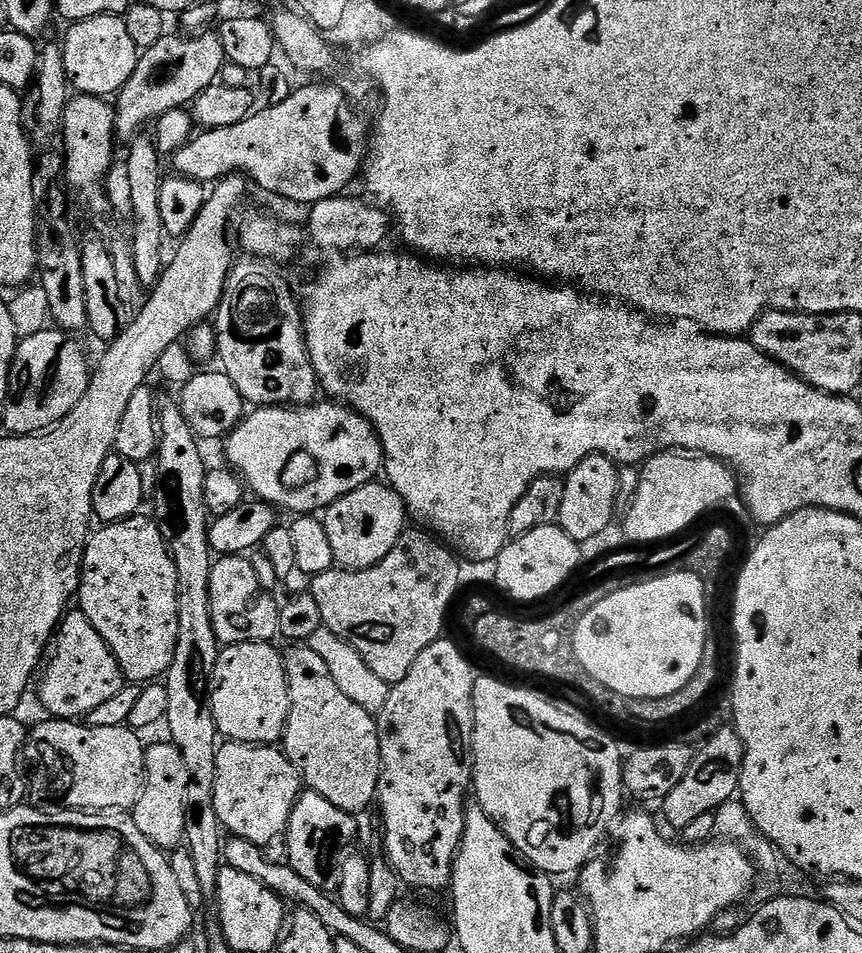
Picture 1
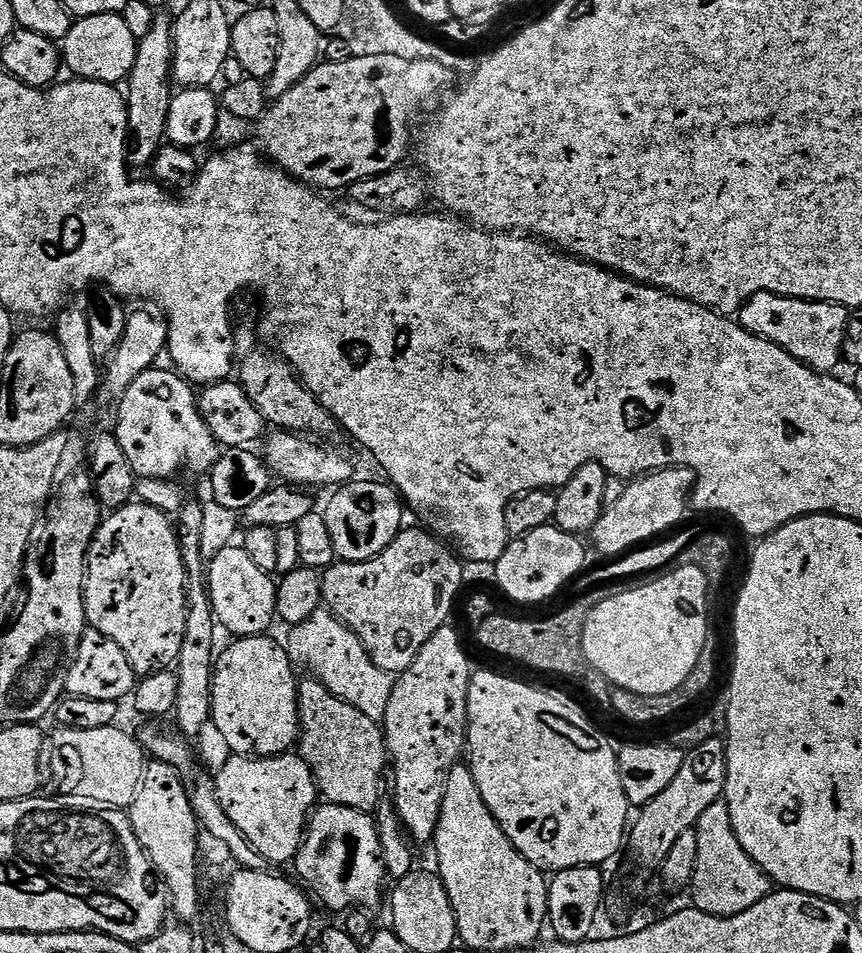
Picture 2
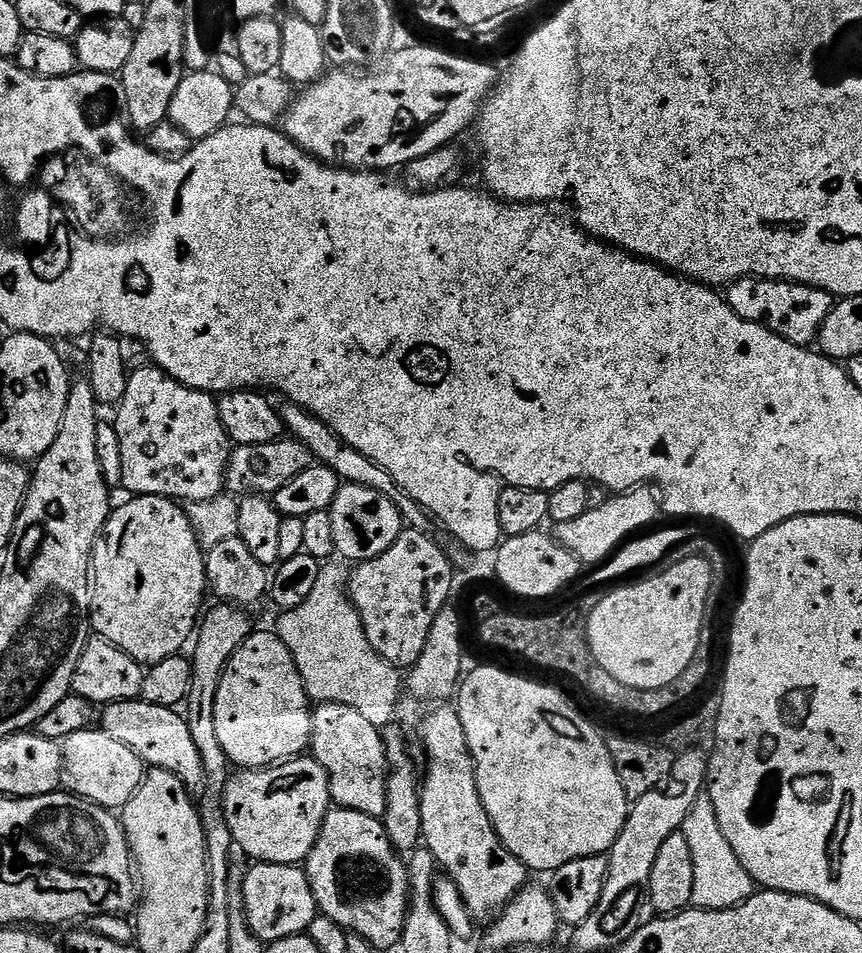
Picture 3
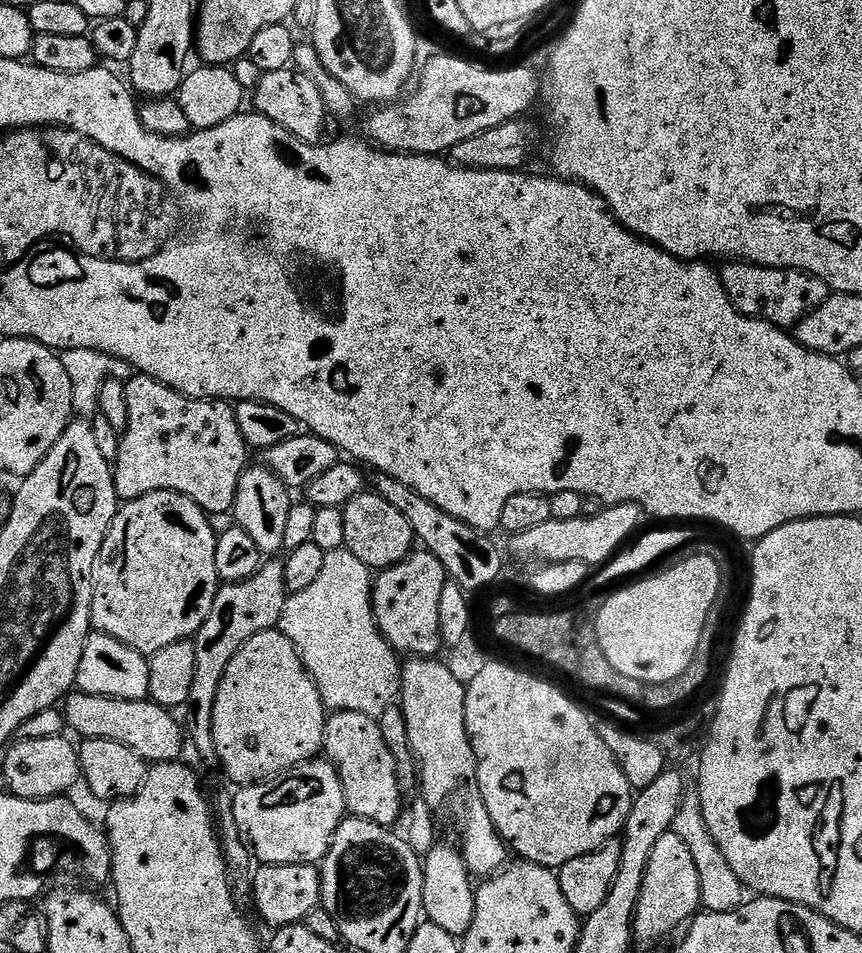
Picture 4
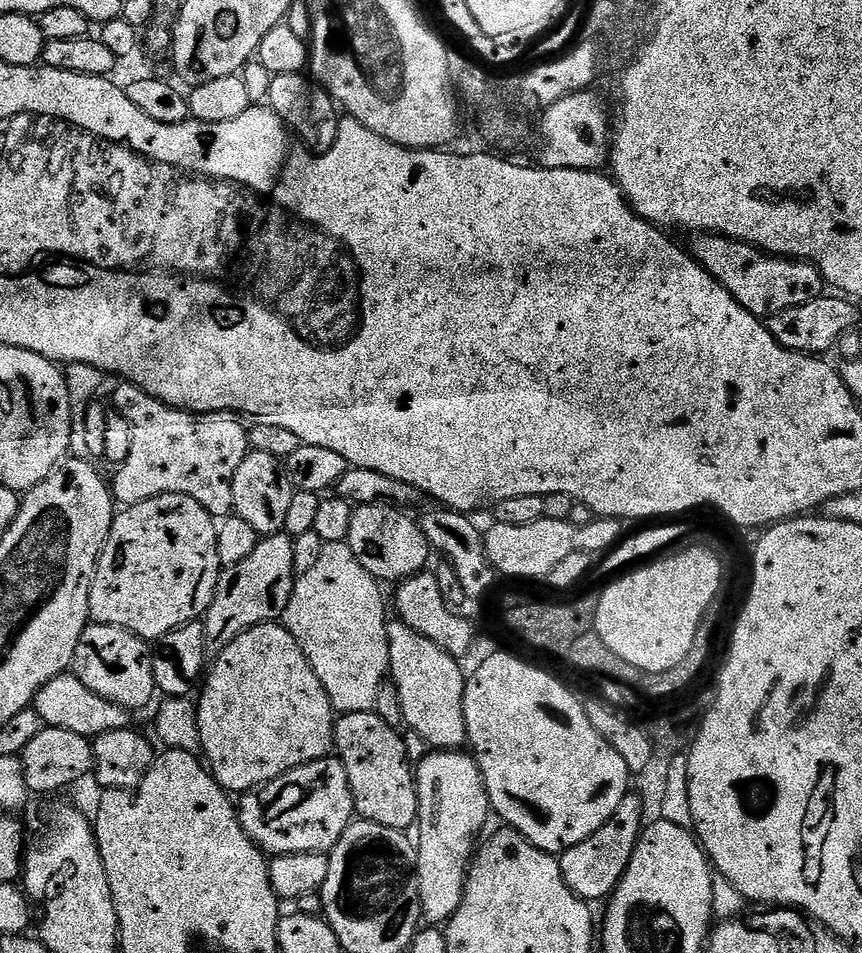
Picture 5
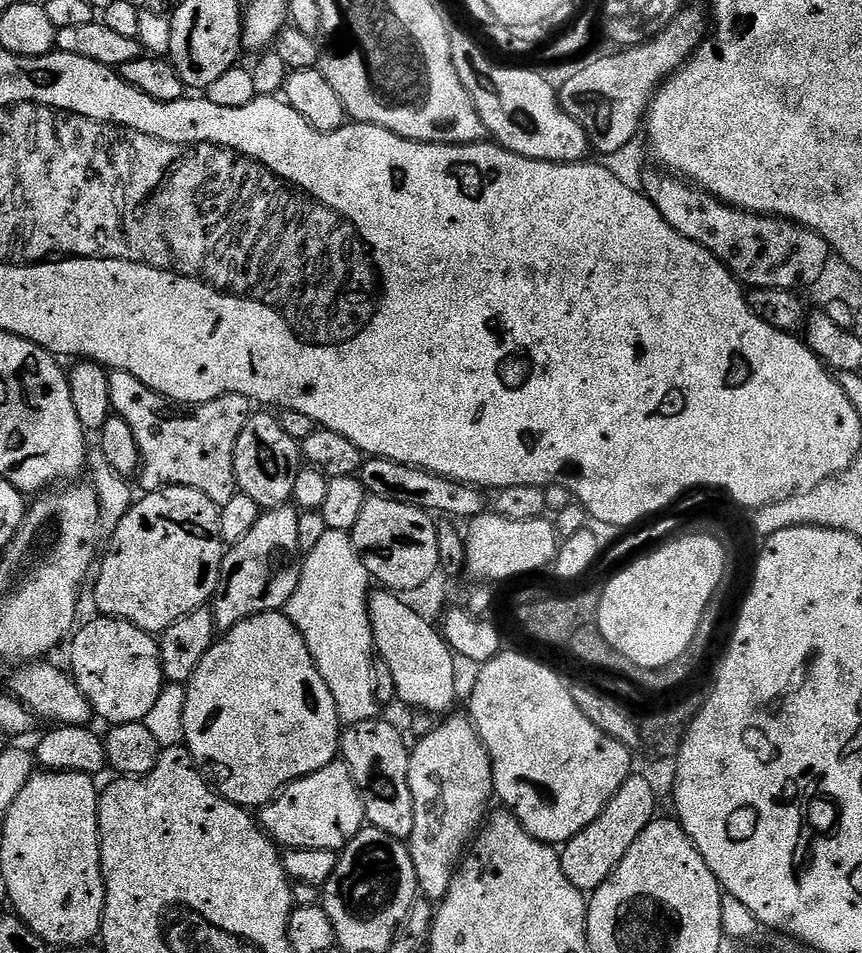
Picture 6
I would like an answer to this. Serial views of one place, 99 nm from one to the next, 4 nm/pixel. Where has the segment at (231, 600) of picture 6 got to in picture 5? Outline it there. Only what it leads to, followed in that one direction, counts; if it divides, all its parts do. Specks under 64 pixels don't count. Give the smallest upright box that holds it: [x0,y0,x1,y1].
[202,534,298,654]

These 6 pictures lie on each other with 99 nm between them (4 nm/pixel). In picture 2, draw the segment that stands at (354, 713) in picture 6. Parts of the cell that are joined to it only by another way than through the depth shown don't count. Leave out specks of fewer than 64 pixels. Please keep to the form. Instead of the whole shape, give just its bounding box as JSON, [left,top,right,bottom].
[286,610,393,721]

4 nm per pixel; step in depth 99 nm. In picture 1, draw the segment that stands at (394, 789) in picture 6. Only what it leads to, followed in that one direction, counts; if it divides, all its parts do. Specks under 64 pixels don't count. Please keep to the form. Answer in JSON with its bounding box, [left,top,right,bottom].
[282,642,382,814]

